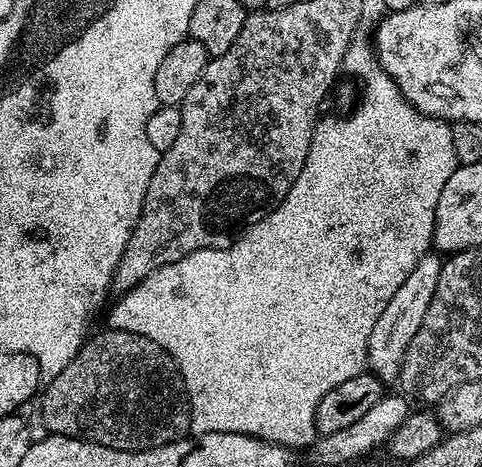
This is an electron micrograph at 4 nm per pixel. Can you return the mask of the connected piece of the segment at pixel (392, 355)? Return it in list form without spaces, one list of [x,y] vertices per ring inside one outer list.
[[[432,251],[422,259],[418,259],[418,267],[414,267],[414,271],[410,271],[410,275],[406,275],[402,287],[398,287],[398,291],[394,291],[390,303],[386,303],[382,315],[378,315],[378,323],[374,323],[374,327],[370,331],[367,366],[386,385],[399,380],[406,347],[410,347],[410,339],[414,339],[414,335],[418,335],[418,327],[422,327],[426,307],[430,307],[430,299],[434,299],[434,290],[438,288],[438,275],[443,266],[444,261]]]

